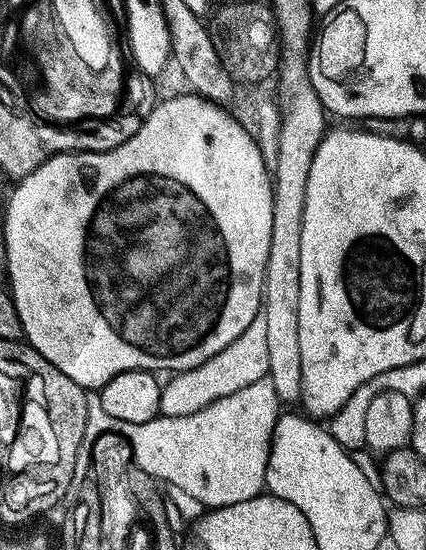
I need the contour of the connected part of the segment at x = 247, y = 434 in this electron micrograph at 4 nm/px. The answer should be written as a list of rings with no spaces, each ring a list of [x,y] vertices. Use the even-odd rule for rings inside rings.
[[[265,378],[242,390],[236,390],[236,394],[228,394],[227,397],[204,406],[204,410],[196,410],[196,414],[184,414],[180,418],[159,414],[143,424],[129,424],[112,418],[112,414],[104,414],[104,406],[97,395],[90,394],[86,397],[88,426],[84,426],[84,441],[87,445],[92,444],[99,437],[98,432],[103,432],[103,429],[122,429],[122,434],[126,432],[125,438],[131,443],[133,463],[137,467],[143,468],[159,482],[180,486],[185,493],[198,498],[207,509],[223,508],[244,502],[263,491],[275,421],[275,417],[270,416],[270,400],[272,401],[272,389],[269,379]]]

